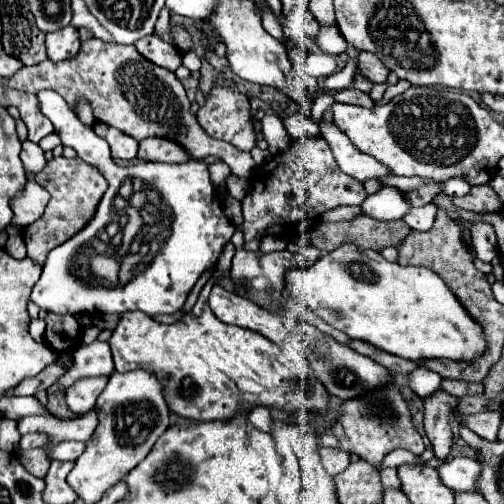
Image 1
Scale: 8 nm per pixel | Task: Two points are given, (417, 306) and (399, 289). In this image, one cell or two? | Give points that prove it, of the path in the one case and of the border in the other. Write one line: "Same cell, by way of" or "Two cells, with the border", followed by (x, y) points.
Same cell, by way of (414, 307)

